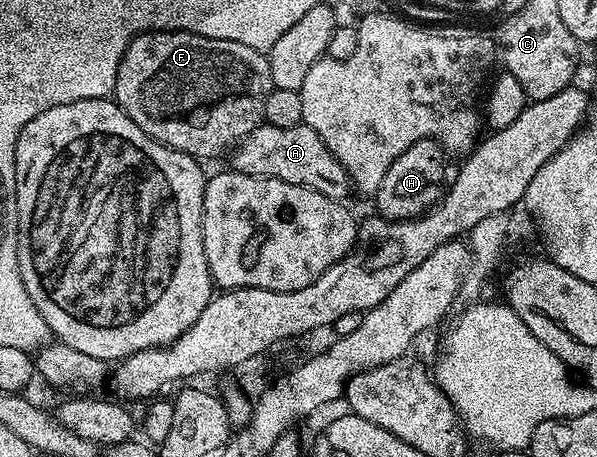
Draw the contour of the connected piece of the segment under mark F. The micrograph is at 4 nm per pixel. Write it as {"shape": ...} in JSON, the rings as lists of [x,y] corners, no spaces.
{"shape":[[[142,32],[134,37],[134,41],[128,46],[128,50],[120,62],[113,99],[126,111],[128,118],[132,118],[132,122],[136,122],[136,126],[140,126],[140,130],[144,130],[144,134],[148,134],[153,140],[172,150],[180,150],[199,162],[207,162],[206,160],[214,160],[217,156],[224,155],[226,151],[227,155],[231,150],[237,148],[244,137],[250,136],[252,130],[256,130],[258,125],[265,121],[264,102],[268,102],[268,94],[274,88],[269,55],[252,50],[252,46],[244,46],[241,42],[231,40],[204,38],[200,34],[191,32]]]}

